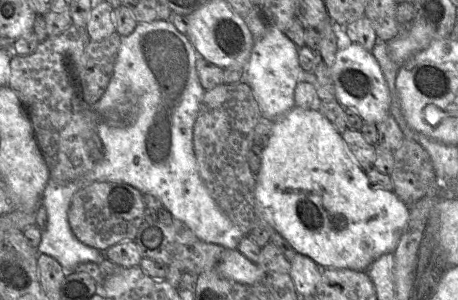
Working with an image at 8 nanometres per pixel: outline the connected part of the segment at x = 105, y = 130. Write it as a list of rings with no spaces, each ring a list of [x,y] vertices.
[[[169,20],[138,23],[131,34],[121,36],[112,77],[103,95],[92,105],[97,115],[97,131],[104,147],[104,155],[79,179],[68,183],[58,183],[52,179],[47,182],[41,197],[47,221],[41,230],[41,240],[37,247],[39,254],[56,259],[65,272],[74,272],[75,267],[84,262],[99,265],[106,258],[105,251],[83,246],[73,235],[67,217],[73,195],[85,185],[96,181],[122,182],[143,194],[153,194],[161,199],[164,208],[176,220],[186,224],[200,240],[225,249],[237,249],[240,240],[246,235],[217,206],[200,176],[195,156],[193,129],[206,92],[197,74],[196,61],[197,52],[188,36],[179,32]]]

